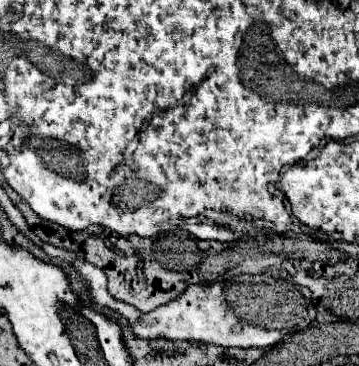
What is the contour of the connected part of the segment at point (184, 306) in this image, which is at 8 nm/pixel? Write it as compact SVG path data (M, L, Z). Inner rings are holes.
M26 229L24 233L26 237L30 237L36 245L40 245L50 257L62 257L66 261L72 261L76 265L76 269L84 275L84 279L90 285L92 291L92 299L96 305L102 307L110 307L120 311L132 325L132 331L136 333L136 337L142 339L156 339L156 337L164 337L170 341L200 341L200 343L210 343L210 345L222 345L222 347L270 347L278 341L284 339L284 331L268 331L268 327L256 327L256 323L244 323L244 319L236 319L236 315L232 315L232 307L230 303L226 303L224 297L224 289L228 283L210 283L210 285L190 285L182 297L174 299L168 305L162 305L158 309L154 309L152 313L140 313L136 307L114 299L108 293L108 285L106 285L106 275L102 269L98 269L96 265L80 259L74 261L68 257L68 251L60 249L60 247L52 247L46 243L40 243L40 239L36 235L30 233L30 229Z

